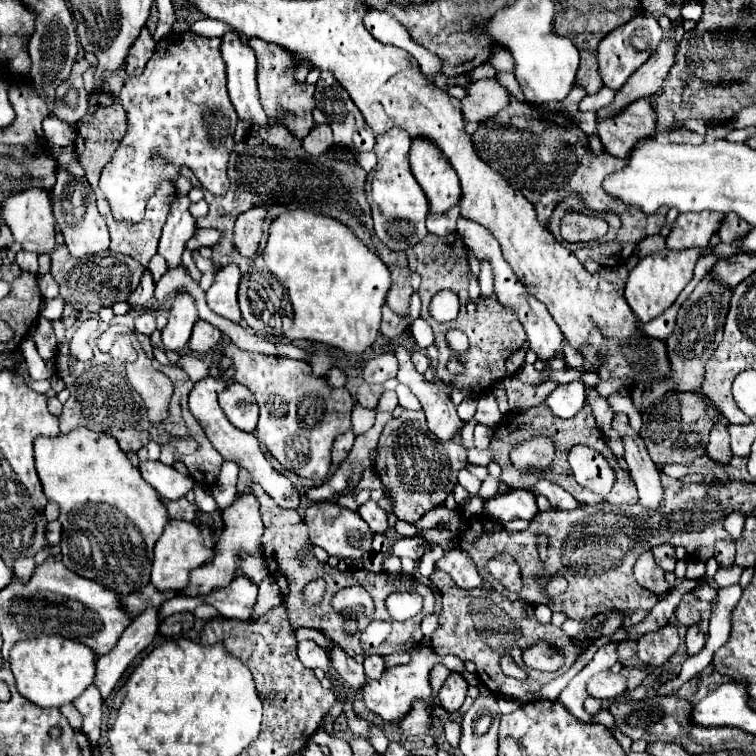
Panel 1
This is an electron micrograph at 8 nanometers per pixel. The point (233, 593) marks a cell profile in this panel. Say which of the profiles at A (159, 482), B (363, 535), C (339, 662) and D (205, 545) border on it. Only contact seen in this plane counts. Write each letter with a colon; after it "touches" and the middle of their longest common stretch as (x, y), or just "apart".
A: apart
B: apart
C: apart
D: apart

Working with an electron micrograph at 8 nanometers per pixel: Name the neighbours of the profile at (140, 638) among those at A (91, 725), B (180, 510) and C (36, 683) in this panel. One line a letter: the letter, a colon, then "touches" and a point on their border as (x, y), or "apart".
A: touches (98, 690)
B: apart
C: touches (94, 669)

